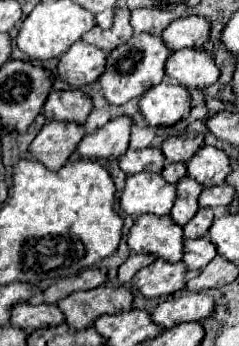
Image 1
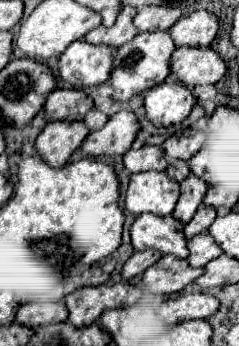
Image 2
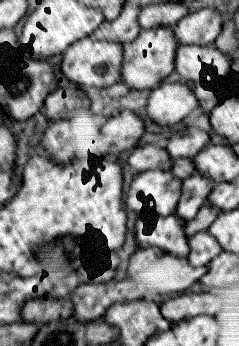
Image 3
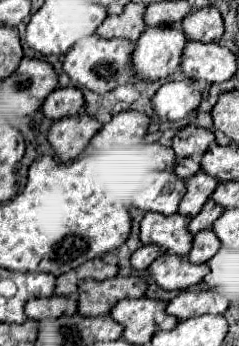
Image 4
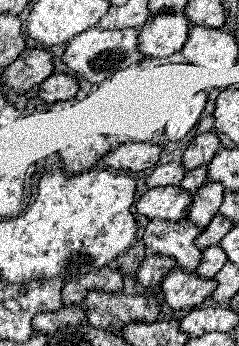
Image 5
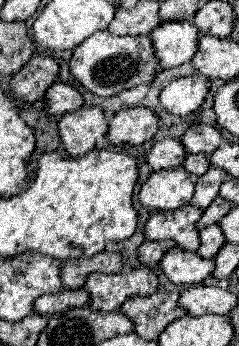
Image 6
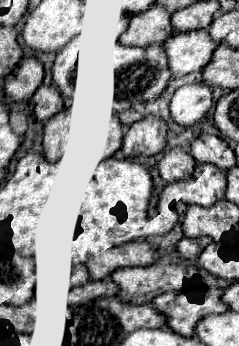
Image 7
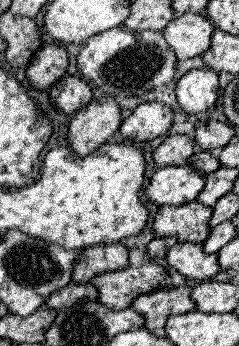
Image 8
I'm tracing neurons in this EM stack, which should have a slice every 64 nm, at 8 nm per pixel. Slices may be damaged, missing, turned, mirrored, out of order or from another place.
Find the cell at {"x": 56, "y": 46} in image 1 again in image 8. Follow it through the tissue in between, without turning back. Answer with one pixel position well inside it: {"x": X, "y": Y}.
{"x": 80, "y": 13}

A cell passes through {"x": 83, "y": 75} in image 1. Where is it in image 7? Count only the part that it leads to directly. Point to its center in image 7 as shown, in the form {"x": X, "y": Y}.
{"x": 120, "y": 77}

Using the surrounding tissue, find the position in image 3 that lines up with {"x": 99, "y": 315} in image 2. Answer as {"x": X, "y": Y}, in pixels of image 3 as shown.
{"x": 99, "y": 315}

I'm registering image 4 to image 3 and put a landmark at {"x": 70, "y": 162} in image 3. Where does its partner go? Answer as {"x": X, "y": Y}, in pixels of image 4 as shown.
{"x": 70, "y": 162}

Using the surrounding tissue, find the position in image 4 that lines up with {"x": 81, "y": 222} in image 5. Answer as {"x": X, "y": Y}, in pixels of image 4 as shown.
{"x": 78, "y": 210}

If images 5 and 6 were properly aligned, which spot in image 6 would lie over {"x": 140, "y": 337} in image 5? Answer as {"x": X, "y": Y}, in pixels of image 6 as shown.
{"x": 133, "y": 312}

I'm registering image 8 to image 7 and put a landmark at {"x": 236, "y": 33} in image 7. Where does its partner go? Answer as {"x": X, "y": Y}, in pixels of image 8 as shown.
{"x": 227, "y": 19}

